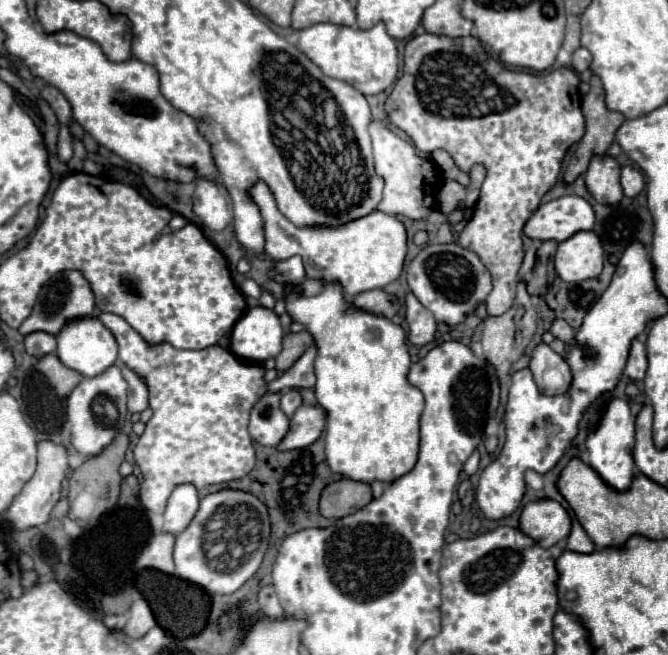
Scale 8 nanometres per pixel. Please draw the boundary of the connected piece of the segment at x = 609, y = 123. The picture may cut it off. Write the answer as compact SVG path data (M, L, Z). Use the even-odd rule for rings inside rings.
M592 76L590 92L582 98L582 114L586 118L586 134L578 142L578 150L564 172L564 184L572 184L580 174L584 174L592 156L608 150L608 146L614 142L616 130L624 122L620 112L604 108L604 90L598 76Z

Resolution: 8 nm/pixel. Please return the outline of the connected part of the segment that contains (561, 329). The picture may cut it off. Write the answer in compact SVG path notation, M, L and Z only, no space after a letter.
M554 320L552 322L552 326L550 326L550 332L558 338L558 340L562 340L562 342L566 342L566 344L574 344L574 330L568 326L568 322L566 320Z

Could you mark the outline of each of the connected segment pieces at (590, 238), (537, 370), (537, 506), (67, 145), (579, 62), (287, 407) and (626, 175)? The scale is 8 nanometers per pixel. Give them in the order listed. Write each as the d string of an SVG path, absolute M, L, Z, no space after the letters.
M580 232L558 244L554 270L564 282L582 282L602 272L604 250L594 232Z
M540 342L534 348L528 368L542 394L548 394L548 396L564 394L572 384L572 372L564 356L550 350L550 346L546 346L544 342Z
M538 500L524 506L520 516L520 530L540 546L550 548L568 538L572 520L568 510L556 500Z
M60 126L60 136L58 136L58 160L68 164L72 158L72 136L68 132L68 126Z
M578 48L574 54L572 54L572 68L576 72L584 72L592 62L592 54L586 50L586 48Z
M288 390L280 398L280 408L282 408L282 412L286 416L292 416L300 404L302 404L302 398L300 398L300 394L296 390Z
M624 166L622 168L622 178L620 178L620 184L624 188L624 194L634 198L642 188L644 188L644 176L638 168L634 166Z

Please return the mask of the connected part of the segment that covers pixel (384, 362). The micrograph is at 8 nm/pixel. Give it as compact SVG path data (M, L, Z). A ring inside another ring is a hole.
M326 282L322 292L316 296L304 296L300 290L288 292L286 294L286 312L290 314L290 318L298 324L302 324L314 338L314 344L318 348L316 352L316 360L314 360L314 372L316 372L316 386L314 386L314 394L316 394L316 402L318 406L326 412L326 462L332 468L332 472L338 472L342 476L348 476L352 480L358 482L374 482L374 480L382 480L382 482L392 482L396 478L400 478L402 474L406 474L408 470L412 470L412 466L416 464L416 454L418 454L418 420L424 408L424 398L420 394L420 390L416 390L408 380L408 368L410 368L410 354L406 348L406 332L402 330L402 326L394 324L388 318L382 318L378 314L366 312L356 308L350 300L346 300L346 294L342 290L342 286L338 282Z

